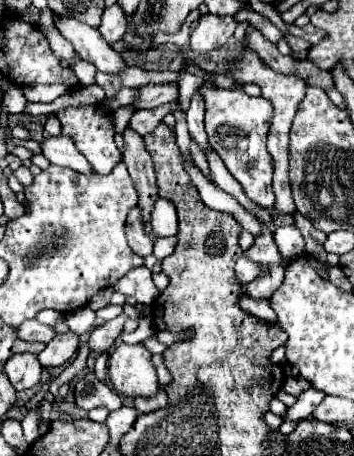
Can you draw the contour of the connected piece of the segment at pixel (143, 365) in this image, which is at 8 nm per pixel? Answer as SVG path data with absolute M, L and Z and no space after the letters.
M120 343L108 357L108 375L114 389L130 397L154 395L158 377L150 357L150 351L142 343Z

